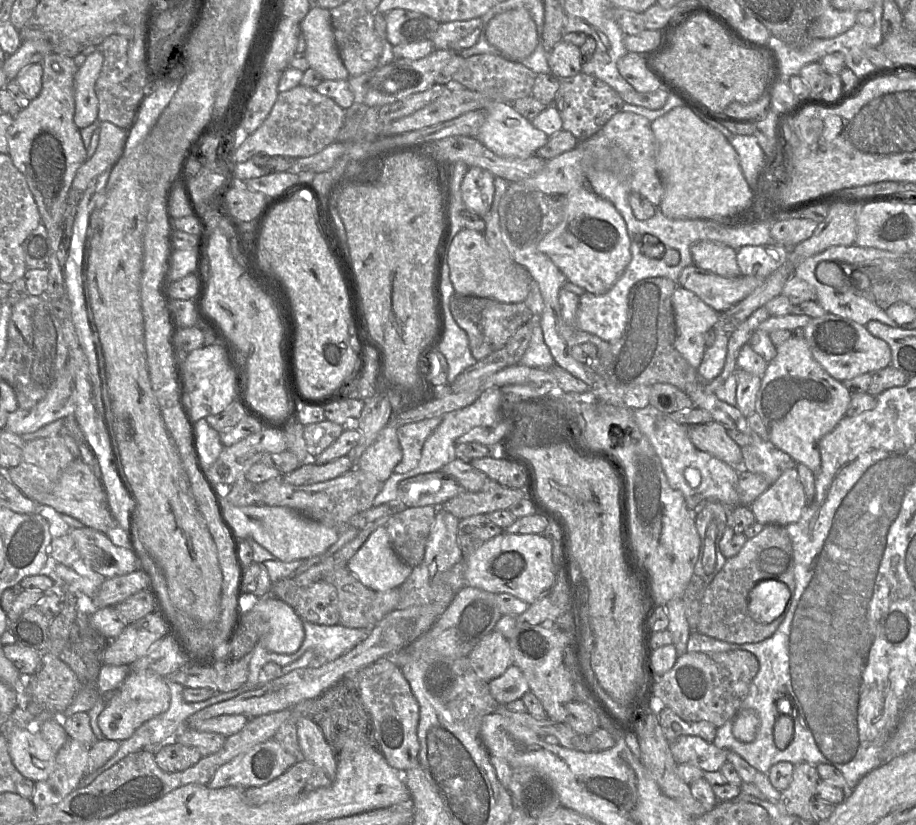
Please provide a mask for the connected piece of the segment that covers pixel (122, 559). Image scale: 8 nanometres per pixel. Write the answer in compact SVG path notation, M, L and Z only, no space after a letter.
M70 528L67 532L73 539L81 559L93 571L113 578L129 574L141 568L130 548L114 545L104 533L89 528Z

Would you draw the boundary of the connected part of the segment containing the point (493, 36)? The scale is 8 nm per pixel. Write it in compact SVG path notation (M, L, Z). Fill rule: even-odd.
M516 8L492 18L486 30L488 42L505 58L521 62L540 45L535 21L525 8Z

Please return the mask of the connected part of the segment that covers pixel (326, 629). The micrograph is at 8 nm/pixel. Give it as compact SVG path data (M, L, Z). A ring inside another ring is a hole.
M303 621L304 641L299 648L298 659L282 667L282 676L296 669L318 667L348 653L368 638L370 629L348 628L341 624L319 625Z

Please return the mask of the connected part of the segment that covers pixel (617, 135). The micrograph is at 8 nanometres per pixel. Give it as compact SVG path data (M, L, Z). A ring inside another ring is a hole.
M632 112L616 113L597 133L580 141L574 149L547 160L540 173L517 182L547 195L564 196L584 187L588 169L610 171L629 186L631 193L639 193L656 207L661 203L664 187L656 168L651 122Z

